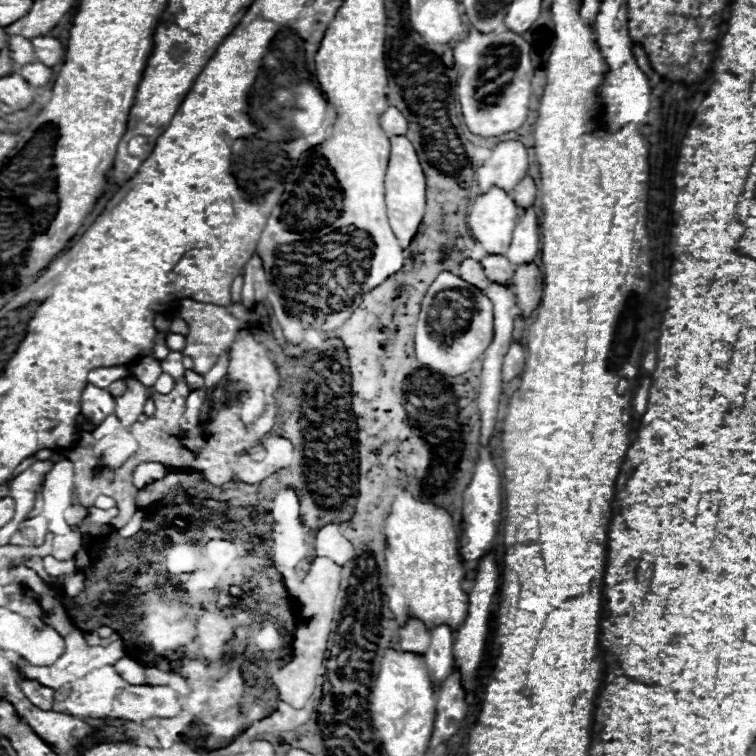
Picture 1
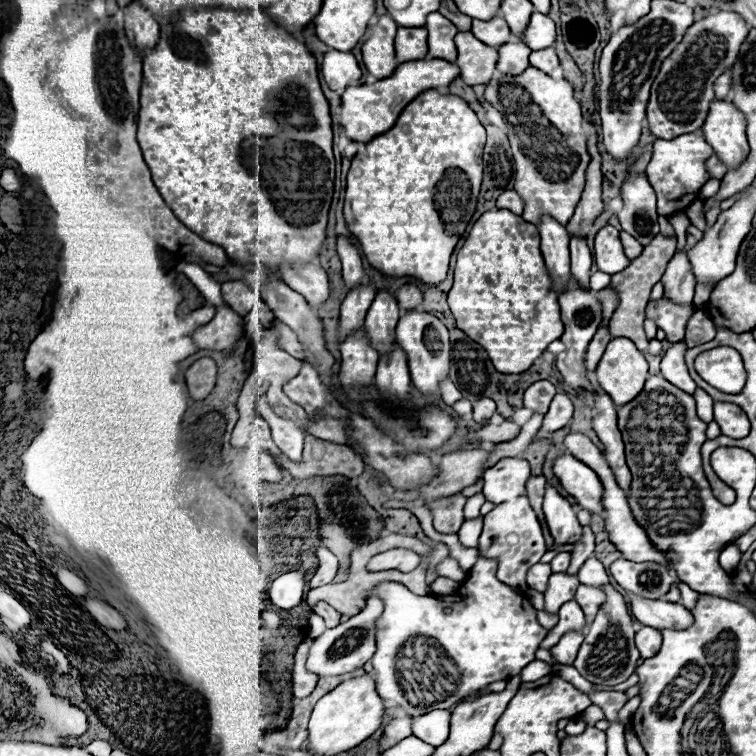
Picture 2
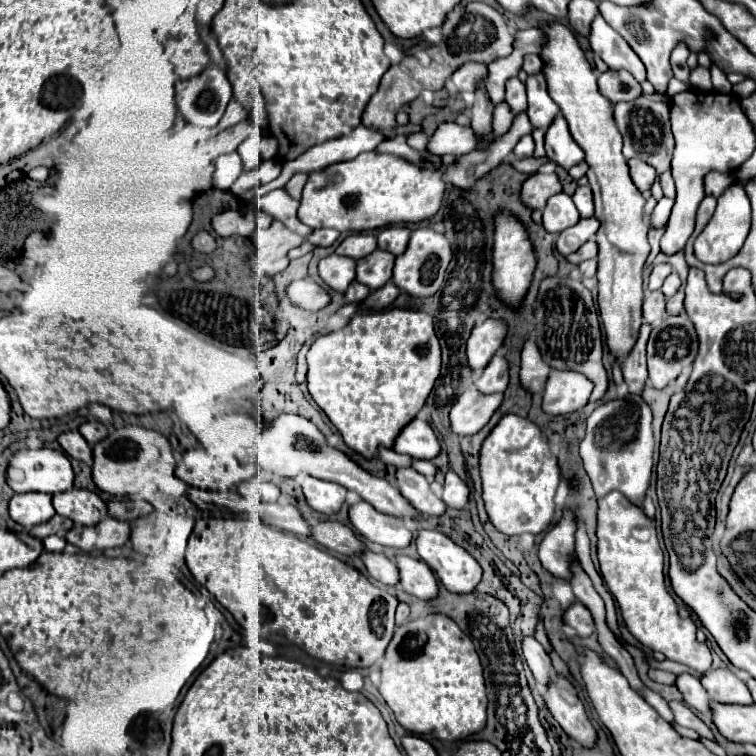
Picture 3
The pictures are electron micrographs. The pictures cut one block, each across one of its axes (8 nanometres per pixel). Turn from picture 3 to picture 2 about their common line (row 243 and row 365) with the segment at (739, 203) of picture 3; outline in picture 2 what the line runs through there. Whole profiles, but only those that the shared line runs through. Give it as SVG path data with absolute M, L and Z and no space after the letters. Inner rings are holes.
M721 346L698 356L698 374L714 388L738 394L746 384L744 362L737 350Z

